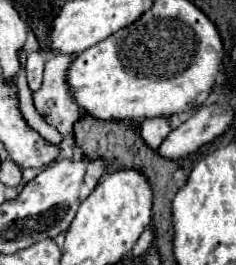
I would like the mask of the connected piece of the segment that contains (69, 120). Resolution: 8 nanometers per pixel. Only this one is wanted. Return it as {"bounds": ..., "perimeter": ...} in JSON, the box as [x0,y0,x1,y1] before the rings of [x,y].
{"bounds":[34,53,80,137],"perimeter":[[[68,53],[50,55],[44,67],[42,87],[34,93],[36,111],[48,125],[56,127],[62,137],[72,133],[72,125],[80,117],[80,109],[68,85],[68,69],[74,58]]]}

